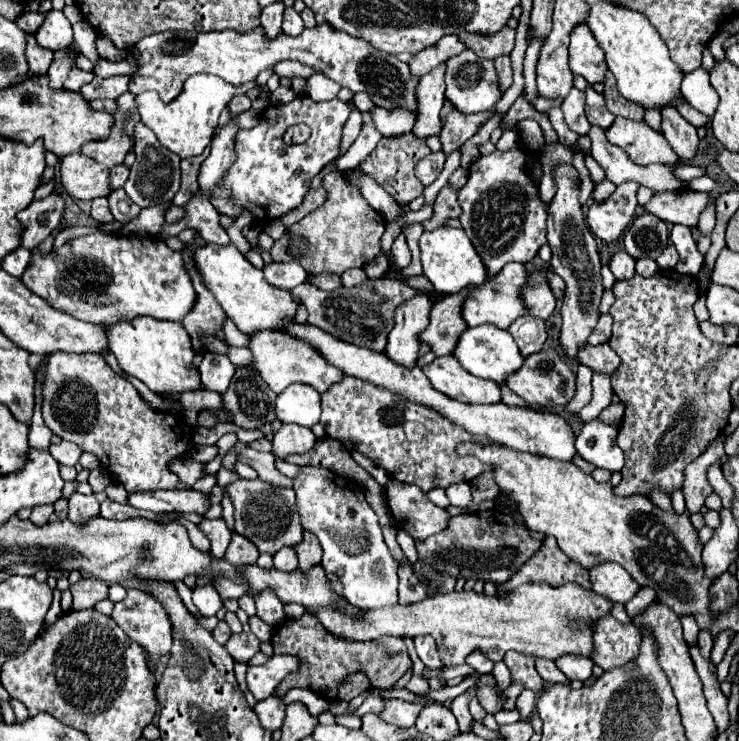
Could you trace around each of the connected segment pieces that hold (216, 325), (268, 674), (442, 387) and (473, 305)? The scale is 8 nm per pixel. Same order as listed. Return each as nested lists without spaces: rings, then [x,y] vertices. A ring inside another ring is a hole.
[[[201,236],[195,238],[193,244],[187,244],[183,250],[183,260],[185,260],[185,270],[189,270],[191,274],[191,282],[193,288],[197,292],[197,300],[191,308],[191,312],[185,316],[183,326],[189,332],[189,336],[193,338],[193,348],[195,352],[201,350],[197,332],[205,330],[205,332],[215,332],[223,328],[223,320],[227,318],[225,312],[221,312],[221,306],[217,304],[217,300],[213,300],[213,294],[209,292],[209,288],[205,288],[205,284],[201,284],[201,276],[197,276],[197,268],[193,264],[193,252],[197,250],[197,246],[205,246],[205,240]]]
[[[271,656],[263,666],[251,666],[247,670],[247,688],[255,700],[265,700],[277,688],[277,684],[299,668],[295,656]]]
[[[449,354],[435,358],[431,364],[421,368],[433,388],[453,400],[465,402],[465,404],[495,404],[501,402],[501,388],[491,380],[481,380],[465,368],[461,368],[461,362]]]
[[[507,264],[493,280],[485,282],[481,288],[471,288],[469,290],[469,298],[463,304],[463,318],[465,322],[473,328],[473,326],[481,326],[481,324],[493,324],[501,330],[507,330],[509,324],[513,324],[513,320],[527,316],[527,308],[523,304],[523,292],[521,288],[527,284],[529,278],[529,270],[525,268],[525,264]]]

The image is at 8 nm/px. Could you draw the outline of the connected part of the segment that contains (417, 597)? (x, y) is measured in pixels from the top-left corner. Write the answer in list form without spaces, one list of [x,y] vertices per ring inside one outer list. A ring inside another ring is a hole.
[[[407,562],[405,566],[399,568],[399,604],[415,604],[425,600],[425,586],[417,580],[417,576],[411,570],[411,564]]]

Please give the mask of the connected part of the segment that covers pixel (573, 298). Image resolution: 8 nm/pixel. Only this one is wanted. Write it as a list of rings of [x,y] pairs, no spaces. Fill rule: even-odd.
[[[563,164],[557,168],[557,172],[555,172],[557,194],[549,204],[549,218],[547,218],[547,240],[549,240],[551,252],[553,252],[551,268],[565,280],[565,296],[563,296],[563,304],[561,304],[563,326],[561,326],[559,344],[571,362],[577,362],[577,346],[587,342],[587,336],[593,332],[593,328],[599,320],[597,306],[603,296],[601,274],[599,274],[601,262],[599,262],[597,242],[585,222],[583,208],[577,200],[577,194],[579,194],[577,176],[579,176],[577,170],[569,164]]]

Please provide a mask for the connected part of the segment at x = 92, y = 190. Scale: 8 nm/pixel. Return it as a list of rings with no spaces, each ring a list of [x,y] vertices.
[[[79,152],[61,160],[61,182],[67,194],[79,200],[95,200],[111,194],[109,168]]]

